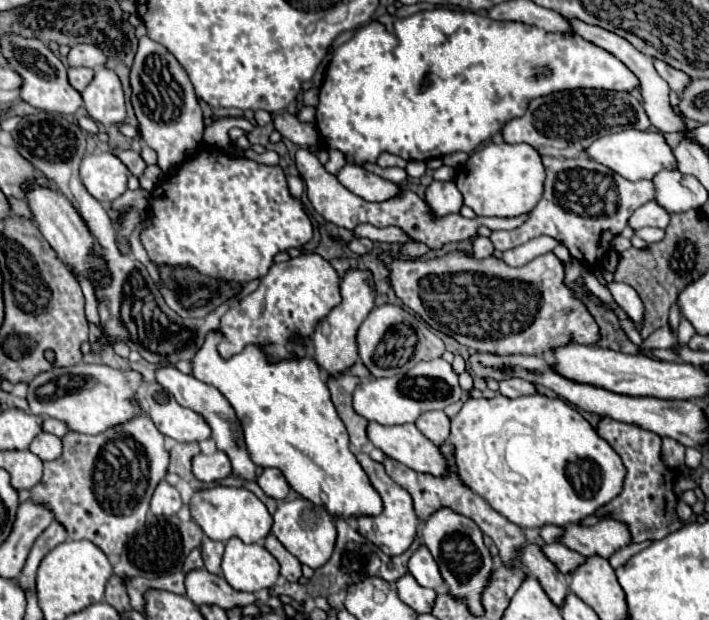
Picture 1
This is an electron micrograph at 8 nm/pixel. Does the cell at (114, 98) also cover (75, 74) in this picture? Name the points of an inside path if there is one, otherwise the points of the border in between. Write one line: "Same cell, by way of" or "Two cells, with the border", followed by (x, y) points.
Two cells, with the border (81, 93), (93, 81), (95, 70)

